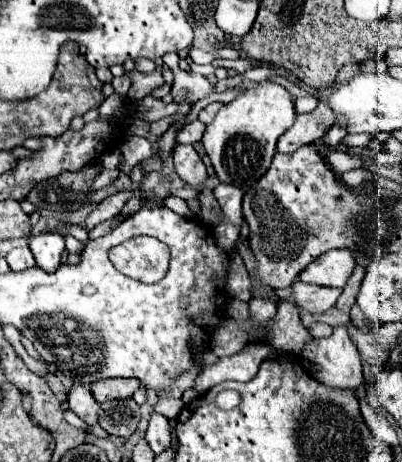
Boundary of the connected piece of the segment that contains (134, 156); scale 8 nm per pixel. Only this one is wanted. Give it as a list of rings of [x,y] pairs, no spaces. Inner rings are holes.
[[[137,135],[123,139],[119,149],[125,157],[125,161],[121,165],[121,173],[125,173],[125,175],[129,175],[135,165],[143,163],[145,159],[151,159],[151,155],[153,155],[153,145],[145,137],[137,137]]]

